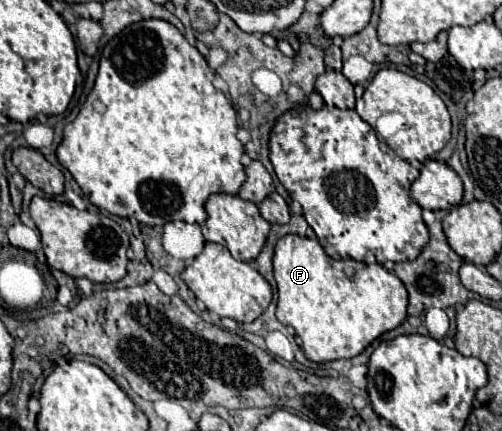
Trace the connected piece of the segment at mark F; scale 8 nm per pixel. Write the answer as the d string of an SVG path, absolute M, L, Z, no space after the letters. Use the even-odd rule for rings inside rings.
M285 235L275 245L273 273L277 281L277 319L283 325L291 325L301 337L303 353L309 361L325 363L335 359L351 359L367 345L371 345L381 333L399 327L407 317L407 289L399 277L389 273L383 265L365 265L357 261L335 261L325 255L317 239L307 239L299 235ZM345 267L355 269L353 277L345 275Z

